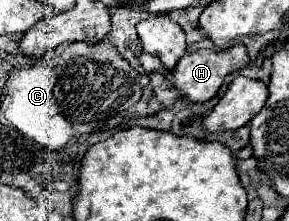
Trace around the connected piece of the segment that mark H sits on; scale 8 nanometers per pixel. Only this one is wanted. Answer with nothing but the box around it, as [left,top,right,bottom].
[166,43,250,103]

